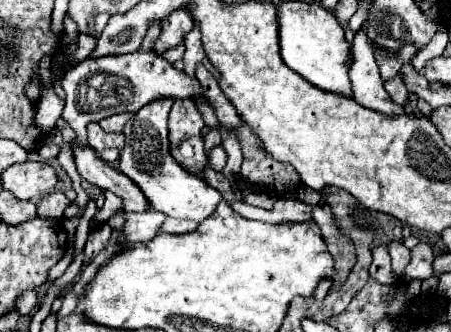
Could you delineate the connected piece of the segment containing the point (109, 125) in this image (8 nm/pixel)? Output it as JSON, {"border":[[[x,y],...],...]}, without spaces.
{"border":[[[121,113],[121,115],[113,115],[113,117],[107,117],[107,119],[101,119],[99,125],[109,131],[109,133],[121,133],[125,123],[131,119],[133,115],[131,113]]]}

